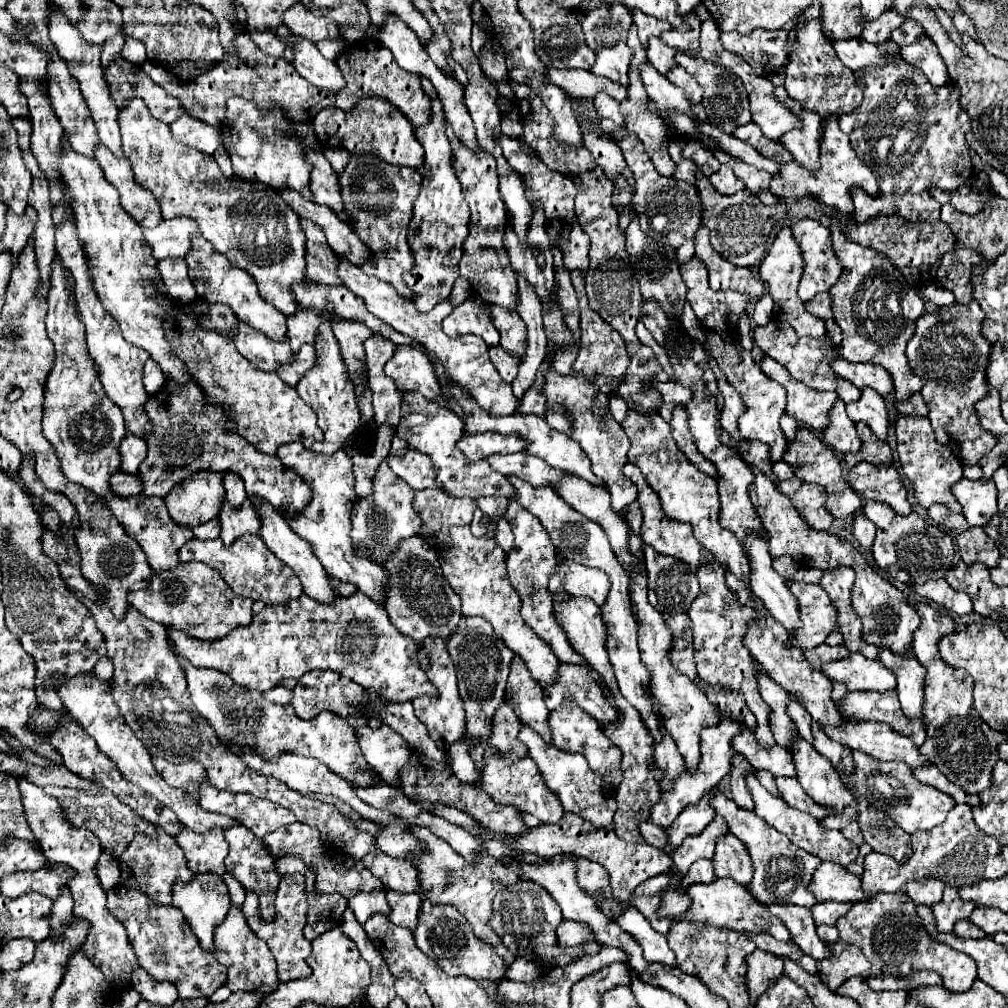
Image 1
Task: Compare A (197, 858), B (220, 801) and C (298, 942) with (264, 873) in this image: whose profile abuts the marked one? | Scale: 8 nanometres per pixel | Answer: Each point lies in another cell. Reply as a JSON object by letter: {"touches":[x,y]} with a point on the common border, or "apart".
{"A":{"touches":[227,853]},"B":{"touches":[249,830]},"C":{"touches":[273,903]}}

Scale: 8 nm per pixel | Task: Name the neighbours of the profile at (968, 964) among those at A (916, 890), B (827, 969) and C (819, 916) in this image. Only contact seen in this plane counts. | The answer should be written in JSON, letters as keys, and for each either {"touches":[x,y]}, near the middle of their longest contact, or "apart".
{"A":{"touches":[909,897]},"B":{"touches":[863,954]},"C":{"touches":[844,914]}}

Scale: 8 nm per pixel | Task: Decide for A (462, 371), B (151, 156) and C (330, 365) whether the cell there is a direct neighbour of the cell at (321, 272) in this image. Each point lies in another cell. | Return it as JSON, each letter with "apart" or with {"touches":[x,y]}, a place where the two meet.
{"A":{"touches":[338,272]},"B":{"touches":[306,249]},"C":"apart"}

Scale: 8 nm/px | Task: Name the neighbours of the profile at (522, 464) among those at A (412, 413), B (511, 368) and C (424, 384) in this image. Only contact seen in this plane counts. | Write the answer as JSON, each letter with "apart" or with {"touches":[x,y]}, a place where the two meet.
{"A":{"touches":[495,469]},"B":"apart","C":"apart"}

